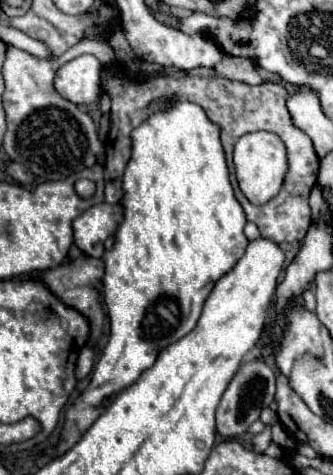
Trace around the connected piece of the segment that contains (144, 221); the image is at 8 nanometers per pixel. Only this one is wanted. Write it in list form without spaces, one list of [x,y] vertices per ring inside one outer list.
[[[175,102],[157,110],[131,132],[131,158],[125,168],[123,190],[123,222],[115,232],[113,248],[101,258],[105,264],[103,296],[110,322],[109,342],[93,370],[89,386],[65,412],[65,422],[57,442],[59,454],[67,452],[81,440],[85,430],[107,410],[113,396],[137,382],[139,376],[155,364],[163,348],[195,328],[211,288],[235,266],[249,244],[243,234],[247,222],[245,212],[229,182],[219,126],[193,102]]]

